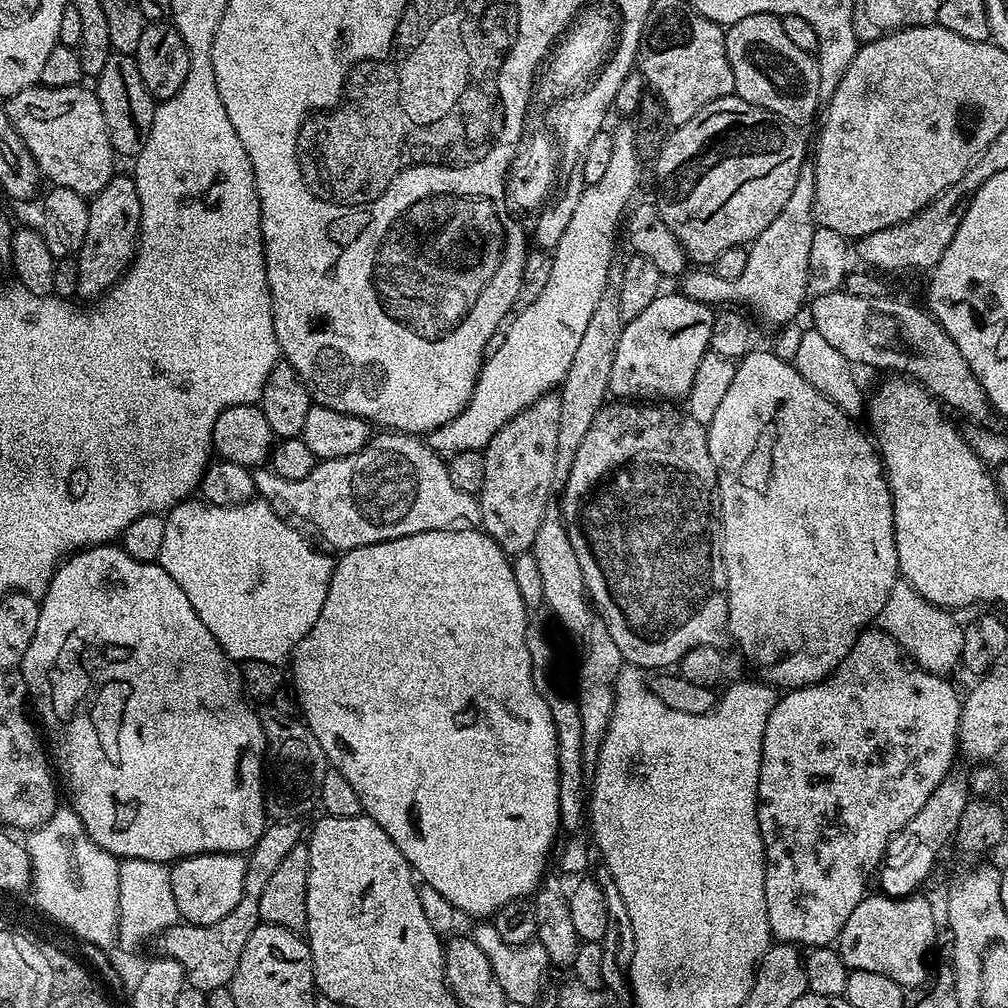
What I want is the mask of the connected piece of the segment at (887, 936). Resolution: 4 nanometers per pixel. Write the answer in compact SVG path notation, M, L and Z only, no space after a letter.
M885 894L865 895L858 906L854 906L854 914L846 918L846 926L842 926L840 939L838 941L838 951L842 962L851 970L874 970L874 974L886 974L886 978L894 978L906 990L918 987L926 978L926 968L924 972L924 959L928 956L928 951L932 948L932 943L936 940L936 916L932 913L932 904L921 894L911 894L901 896L887 896Z

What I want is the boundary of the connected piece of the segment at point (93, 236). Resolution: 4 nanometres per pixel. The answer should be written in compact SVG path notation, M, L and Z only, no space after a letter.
M113 175L102 190L98 190L96 196L88 200L88 221L86 222L86 238L82 246L76 252L74 257L78 266L78 286L77 293L82 297L99 298L123 276L124 271L132 263L133 256L136 255L138 241L140 239L140 191L136 188L135 179L131 175L120 176Z

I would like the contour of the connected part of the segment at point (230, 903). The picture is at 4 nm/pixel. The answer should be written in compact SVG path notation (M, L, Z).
M211 852L186 856L171 865L170 886L174 889L174 906L185 924L210 926L218 918L226 918L244 897L247 859L239 852Z

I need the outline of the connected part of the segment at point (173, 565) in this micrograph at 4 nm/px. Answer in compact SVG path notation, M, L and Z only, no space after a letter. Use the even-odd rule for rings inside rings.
M189 498L169 508L164 516L166 534L162 541L158 563L166 570L166 574L170 574L170 578L174 578L174 582L178 582L178 586L182 586L186 598L190 598L190 606L194 606L198 618L202 618L206 630L210 630L210 634L214 634L218 646L222 646L224 653L233 662L257 660L258 662L283 665L296 651L302 638L306 638L306 634L310 634L314 622L318 622L318 614L322 614L322 602L326 602L326 590L330 586L334 567L333 557L319 547L311 548L307 538L298 529L291 528L288 524L291 523L285 517L278 515L265 500L259 498L250 499L245 504L231 504L230 506L214 506L200 498Z

